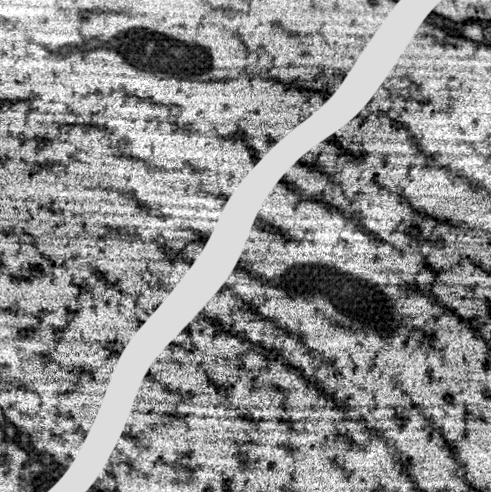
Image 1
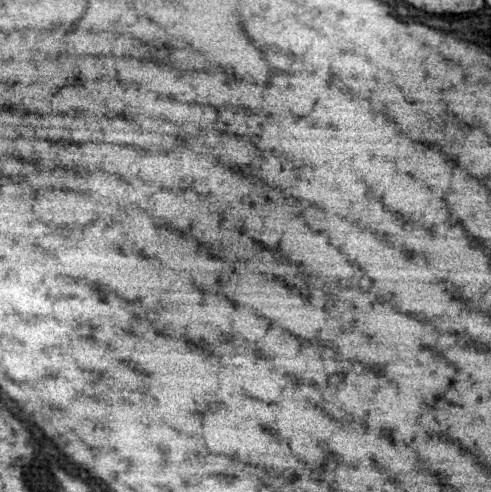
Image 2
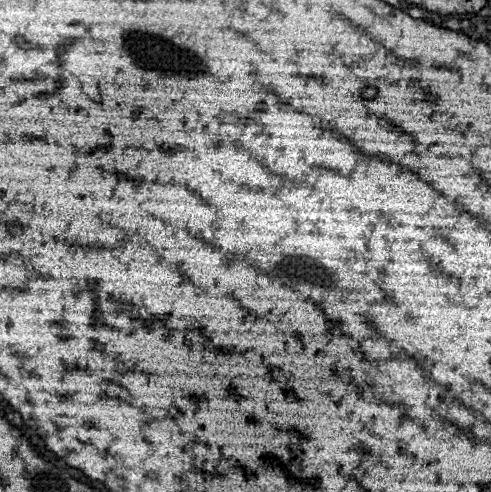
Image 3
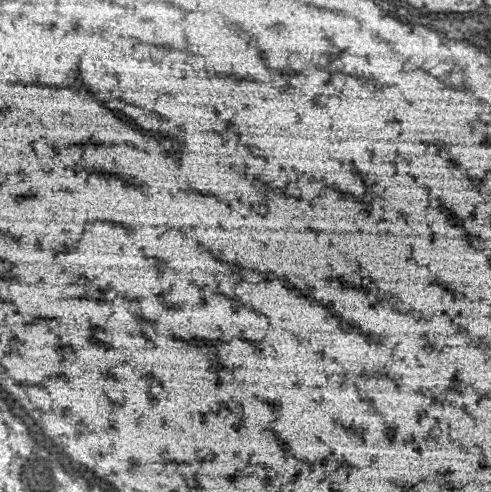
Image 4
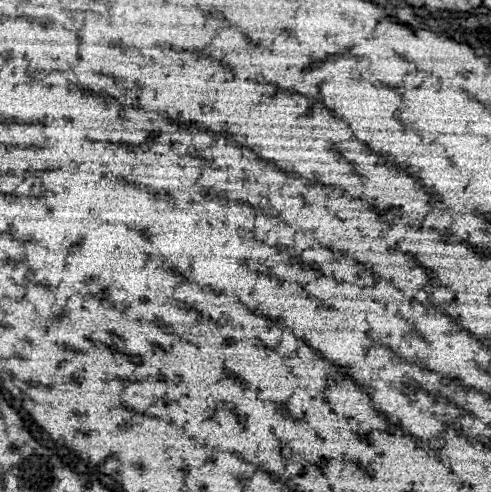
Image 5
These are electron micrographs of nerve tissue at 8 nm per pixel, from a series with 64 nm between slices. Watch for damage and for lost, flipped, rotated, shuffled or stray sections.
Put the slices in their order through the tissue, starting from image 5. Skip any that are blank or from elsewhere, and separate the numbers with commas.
5, 4, 2, 3, 1

